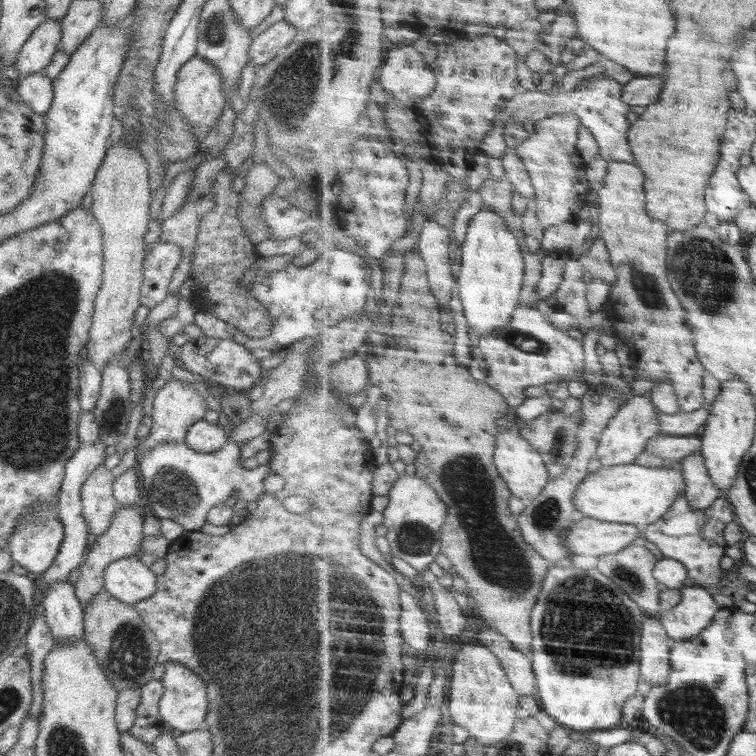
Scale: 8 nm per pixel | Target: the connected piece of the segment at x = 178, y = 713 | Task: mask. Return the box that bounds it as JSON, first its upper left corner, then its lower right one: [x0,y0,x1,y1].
[159,661,209,734]

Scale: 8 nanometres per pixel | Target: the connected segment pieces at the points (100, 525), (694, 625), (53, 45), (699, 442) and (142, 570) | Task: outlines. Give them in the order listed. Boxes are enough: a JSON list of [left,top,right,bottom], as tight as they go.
[[81,464,120,537],[660,583,721,641],[17,20,61,80],[648,435,703,463],[104,555,157,605]]

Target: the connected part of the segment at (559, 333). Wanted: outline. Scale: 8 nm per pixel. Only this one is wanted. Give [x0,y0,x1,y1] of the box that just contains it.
[480,302,586,409]

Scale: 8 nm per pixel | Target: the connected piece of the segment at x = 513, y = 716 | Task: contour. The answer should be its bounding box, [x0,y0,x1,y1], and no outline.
[449,644,520,746]

